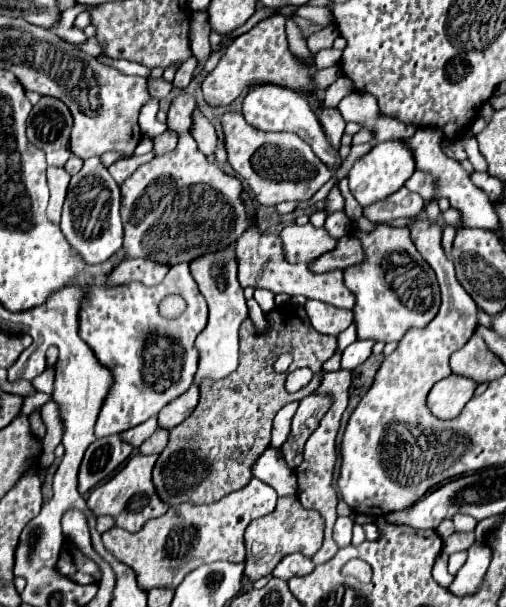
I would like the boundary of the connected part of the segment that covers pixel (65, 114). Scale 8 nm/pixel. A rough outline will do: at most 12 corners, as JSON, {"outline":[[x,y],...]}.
{"outline":[[42,95],[28,117],[28,139],[48,165],[70,159],[72,113]]}

